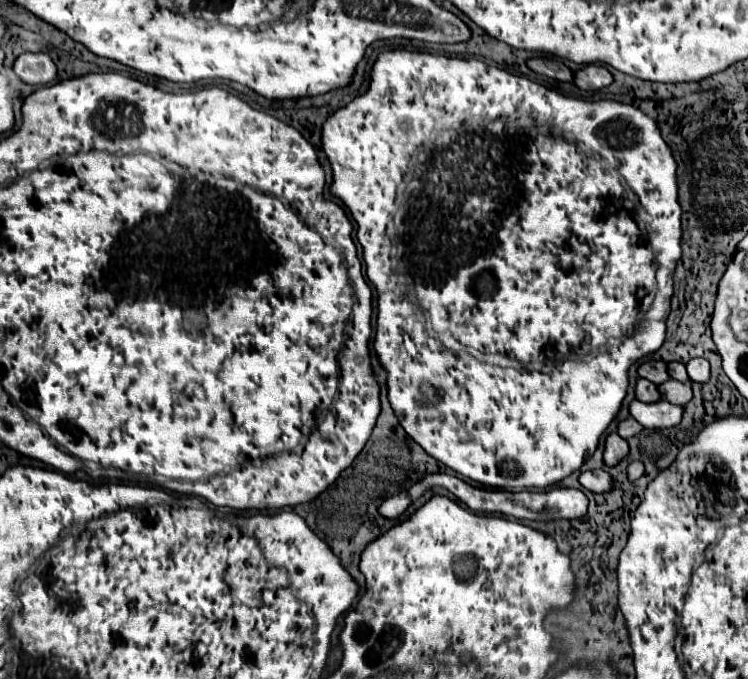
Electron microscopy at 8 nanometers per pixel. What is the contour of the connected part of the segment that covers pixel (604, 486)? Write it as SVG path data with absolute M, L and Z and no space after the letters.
M595 469L595 471L583 471L579 475L579 483L593 491L593 493L605 493L611 489L611 477L609 473L605 473L603 469Z

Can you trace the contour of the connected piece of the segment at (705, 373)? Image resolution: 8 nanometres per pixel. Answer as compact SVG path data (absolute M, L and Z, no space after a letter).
M691 359L687 363L687 373L691 381L707 383L709 381L709 361L707 359Z

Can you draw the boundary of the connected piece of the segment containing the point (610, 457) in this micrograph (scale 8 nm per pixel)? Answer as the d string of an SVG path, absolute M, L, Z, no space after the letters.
M611 433L605 437L605 451L603 451L603 463L613 467L617 465L625 455L629 453L629 445L625 439L621 439L617 433Z

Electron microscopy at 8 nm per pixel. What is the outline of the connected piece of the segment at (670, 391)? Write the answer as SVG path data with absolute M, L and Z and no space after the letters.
M667 379L663 385L657 387L659 393L661 393L661 399L673 403L673 405L687 405L689 399L691 399L691 385L689 383L681 383L681 381L673 381L673 379Z

